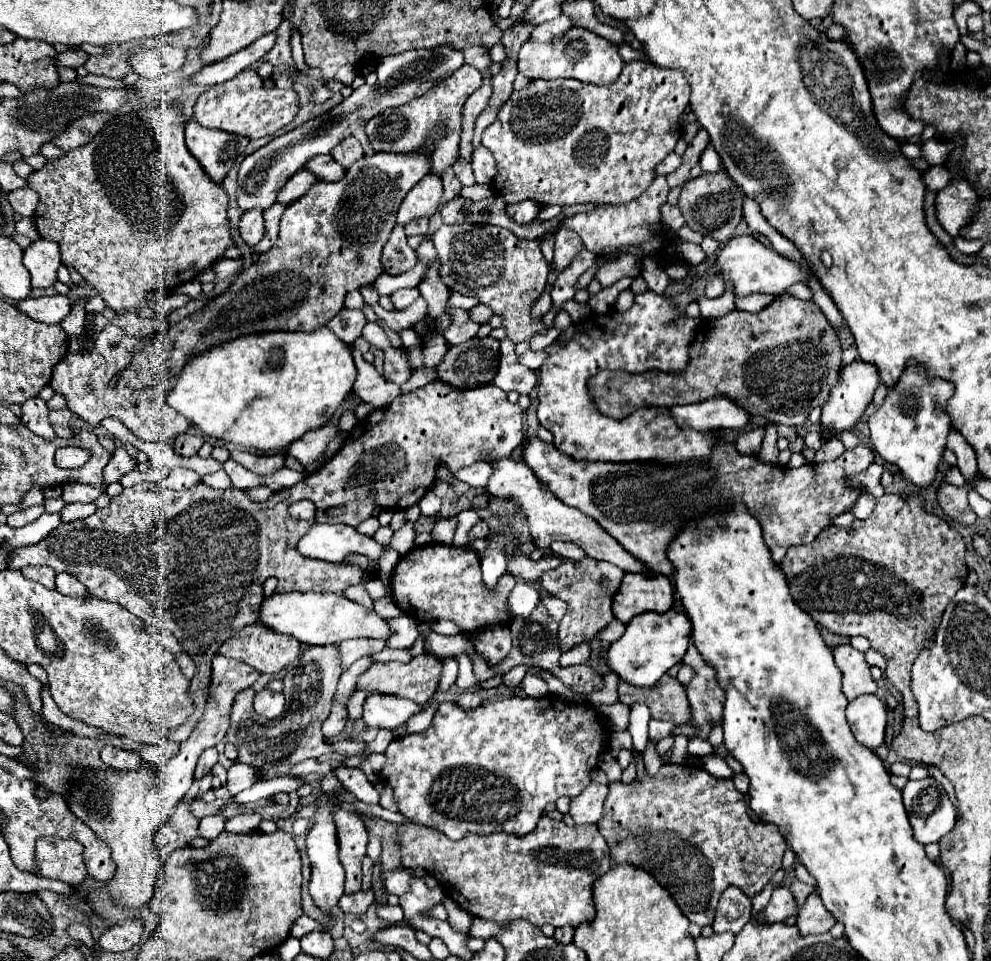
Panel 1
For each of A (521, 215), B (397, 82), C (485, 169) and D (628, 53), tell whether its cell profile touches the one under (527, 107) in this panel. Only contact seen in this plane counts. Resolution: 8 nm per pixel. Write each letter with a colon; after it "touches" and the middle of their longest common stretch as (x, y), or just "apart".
A: touches (526, 199)
B: apart
C: touches (494, 159)
D: touches (637, 59)

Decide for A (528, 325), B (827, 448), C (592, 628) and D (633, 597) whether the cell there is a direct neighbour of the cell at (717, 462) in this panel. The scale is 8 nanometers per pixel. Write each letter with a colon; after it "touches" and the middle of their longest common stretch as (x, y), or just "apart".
A: apart
B: touches (830, 461)
C: apart
D: touches (660, 573)

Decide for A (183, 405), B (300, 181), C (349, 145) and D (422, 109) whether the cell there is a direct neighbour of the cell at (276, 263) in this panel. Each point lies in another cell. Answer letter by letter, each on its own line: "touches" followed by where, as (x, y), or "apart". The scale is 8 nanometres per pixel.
A: touches (220, 345)
B: touches (302, 194)
C: touches (355, 161)
D: touches (400, 153)

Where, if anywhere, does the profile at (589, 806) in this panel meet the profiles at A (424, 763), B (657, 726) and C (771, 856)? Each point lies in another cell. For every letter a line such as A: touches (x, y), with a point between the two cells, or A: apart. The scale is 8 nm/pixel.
A: touches (582, 790)
B: apart
C: touches (604, 803)

